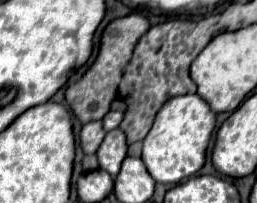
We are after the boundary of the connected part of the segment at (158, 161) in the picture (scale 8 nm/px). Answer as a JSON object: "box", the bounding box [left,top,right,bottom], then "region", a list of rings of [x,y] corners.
{"box":[143,94,217,184],"region":[[[185,94],[169,100],[157,114],[151,132],[143,140],[143,160],[155,182],[179,184],[195,176],[205,166],[207,148],[217,130],[215,122],[217,114],[197,94]]]}

